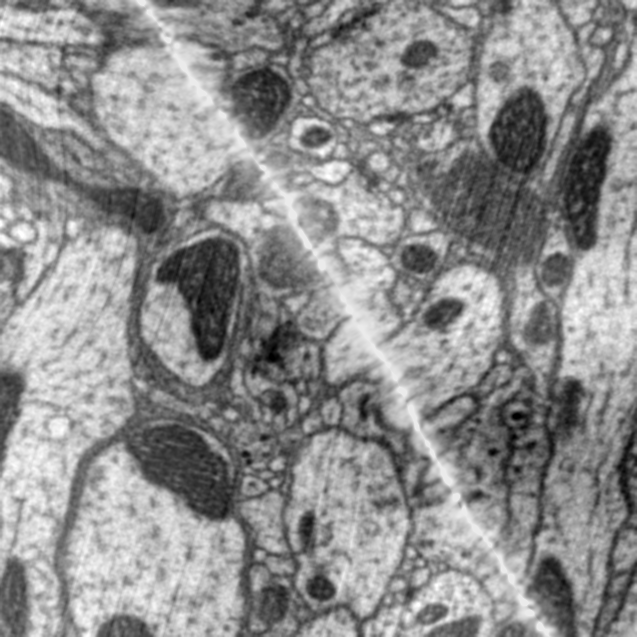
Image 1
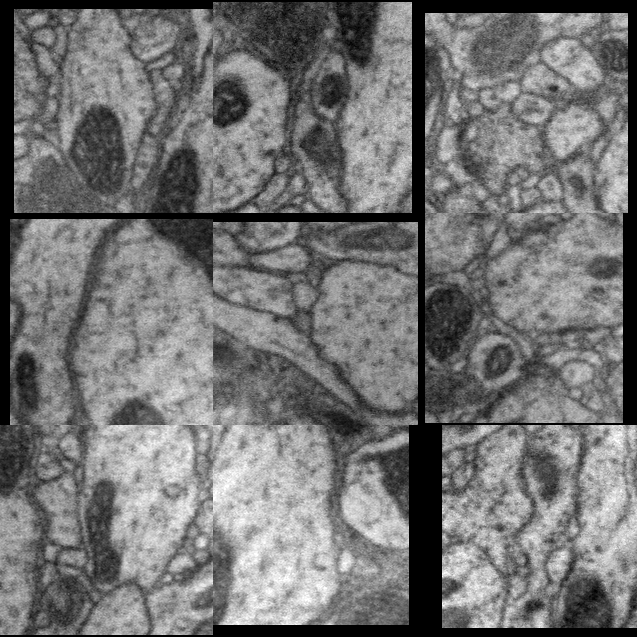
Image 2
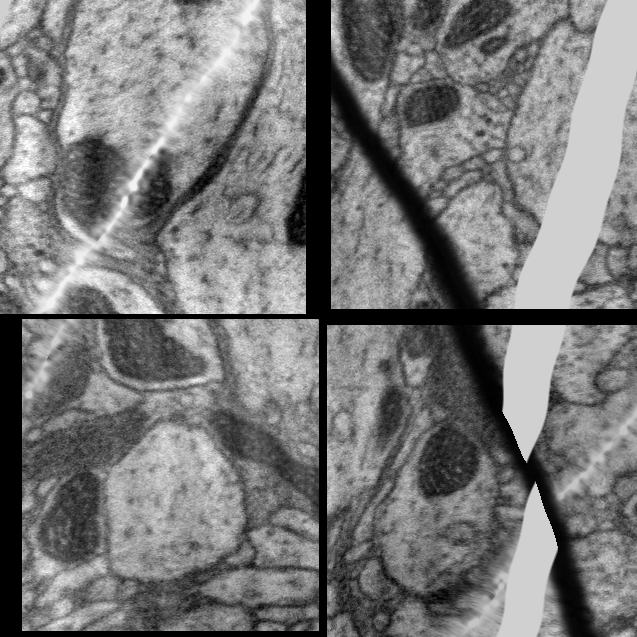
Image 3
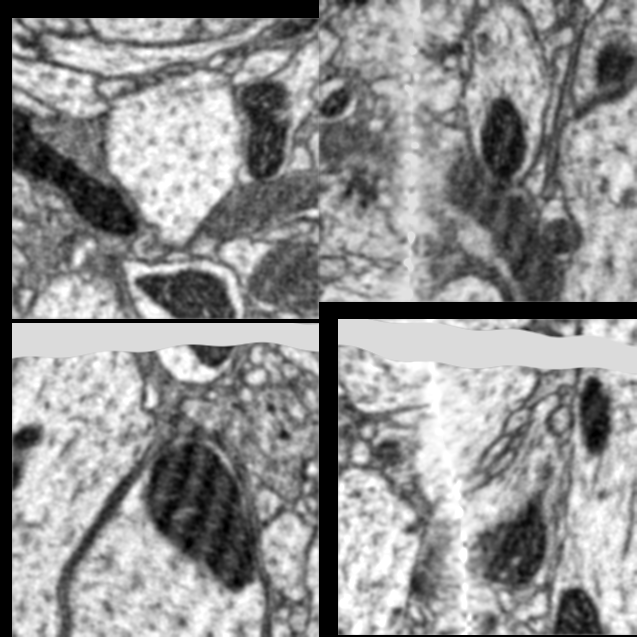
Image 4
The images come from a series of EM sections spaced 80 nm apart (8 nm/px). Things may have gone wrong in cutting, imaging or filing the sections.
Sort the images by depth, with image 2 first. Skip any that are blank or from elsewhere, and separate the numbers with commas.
2, 1, 3, 4

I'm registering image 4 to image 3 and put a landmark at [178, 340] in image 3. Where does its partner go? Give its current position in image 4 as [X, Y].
[169, 304]

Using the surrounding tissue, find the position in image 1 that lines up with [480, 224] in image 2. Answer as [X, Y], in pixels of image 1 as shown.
[299, 14]

